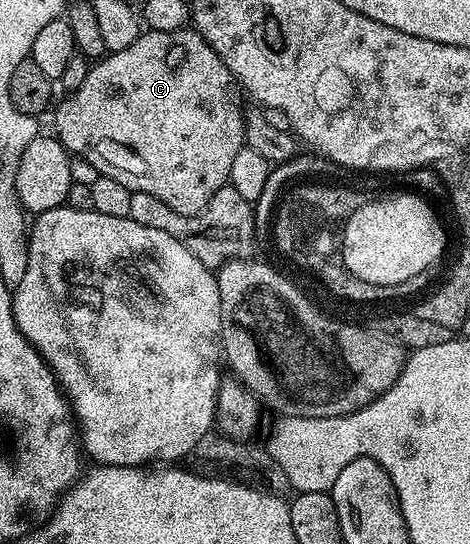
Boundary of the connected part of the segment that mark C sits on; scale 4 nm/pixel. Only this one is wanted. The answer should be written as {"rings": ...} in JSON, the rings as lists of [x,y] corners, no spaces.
{"rings":[[[193,28],[177,30],[176,32],[156,32],[146,30],[139,34],[138,39],[128,48],[107,53],[106,57],[95,61],[87,69],[84,76],[84,84],[80,84],[75,90],[69,91],[66,99],[55,105],[54,110],[54,130],[53,137],[65,150],[70,151],[71,155],[92,164],[100,173],[101,177],[117,180],[124,184],[132,192],[148,192],[148,196],[156,196],[156,200],[164,200],[168,208],[172,208],[181,214],[195,214],[200,212],[212,200],[212,196],[221,186],[227,185],[230,181],[232,164],[236,160],[236,152],[240,152],[246,145],[246,123],[247,115],[242,115],[242,102],[238,99],[238,94],[234,91],[236,79],[227,68],[224,60],[212,47],[206,43],[204,36]]]}

